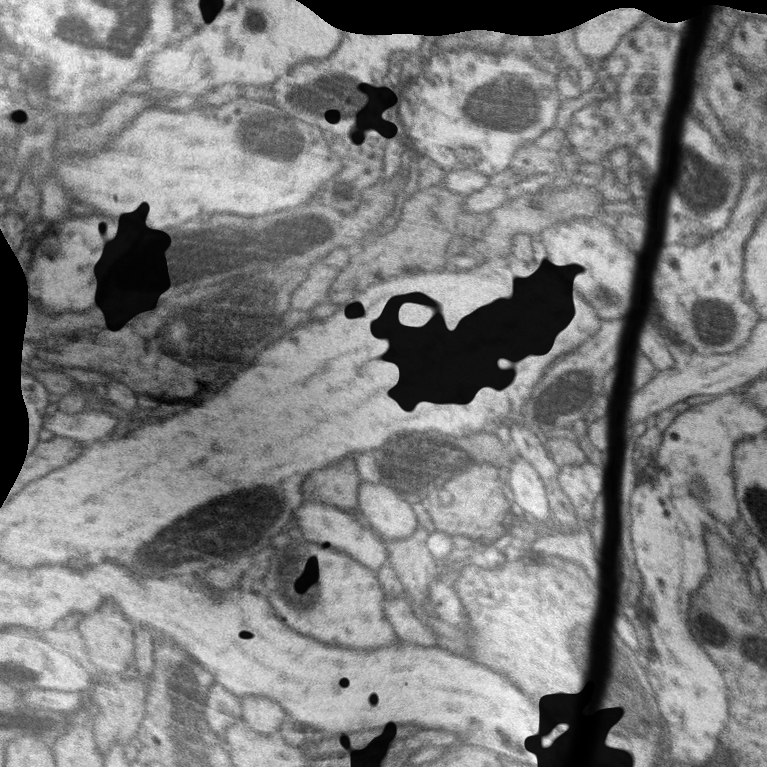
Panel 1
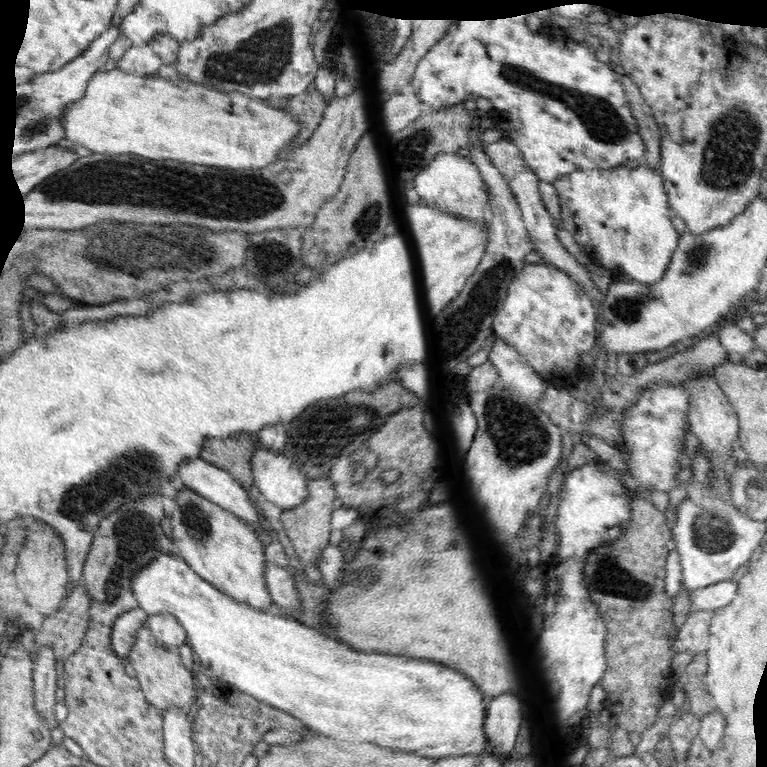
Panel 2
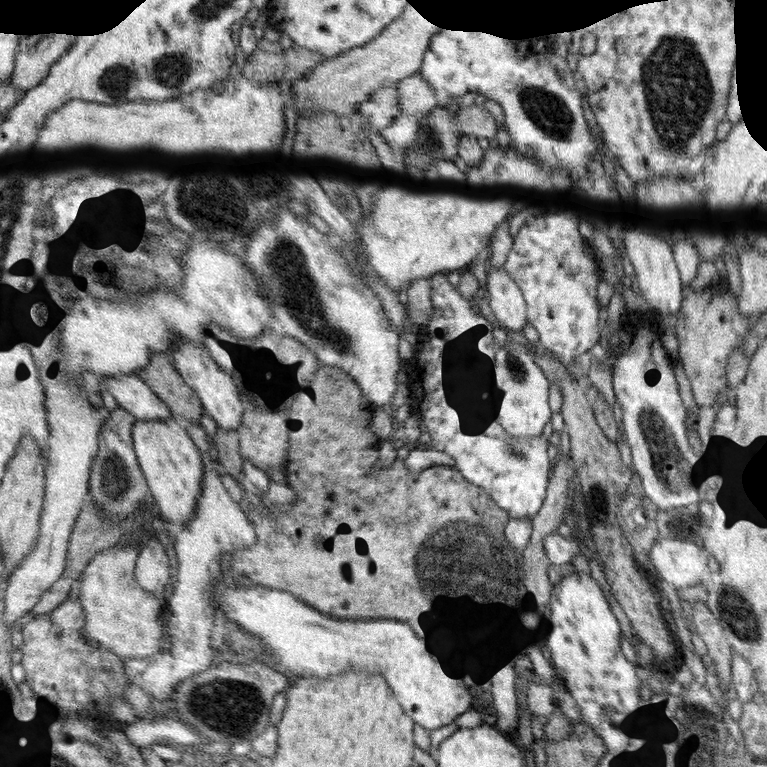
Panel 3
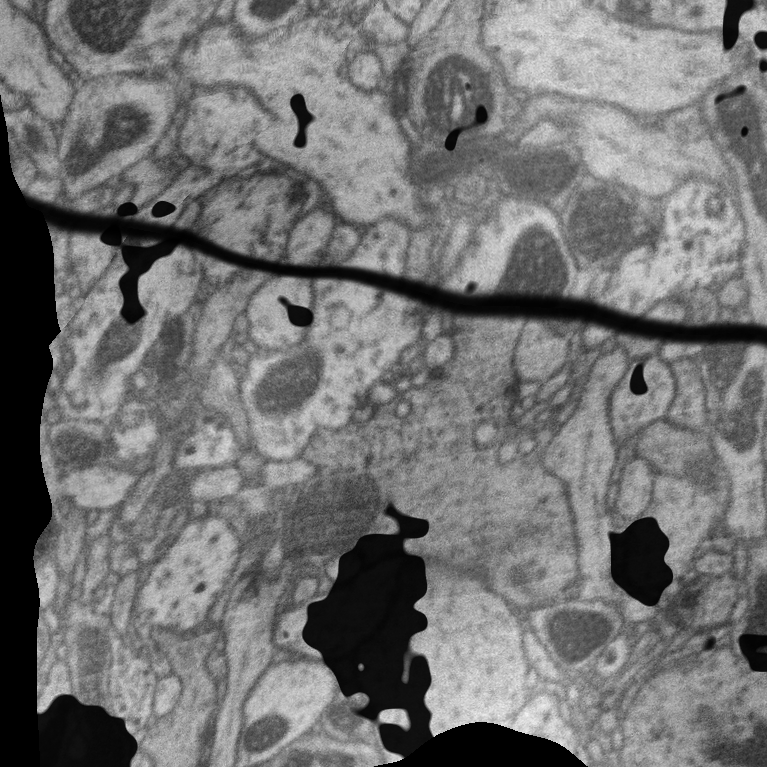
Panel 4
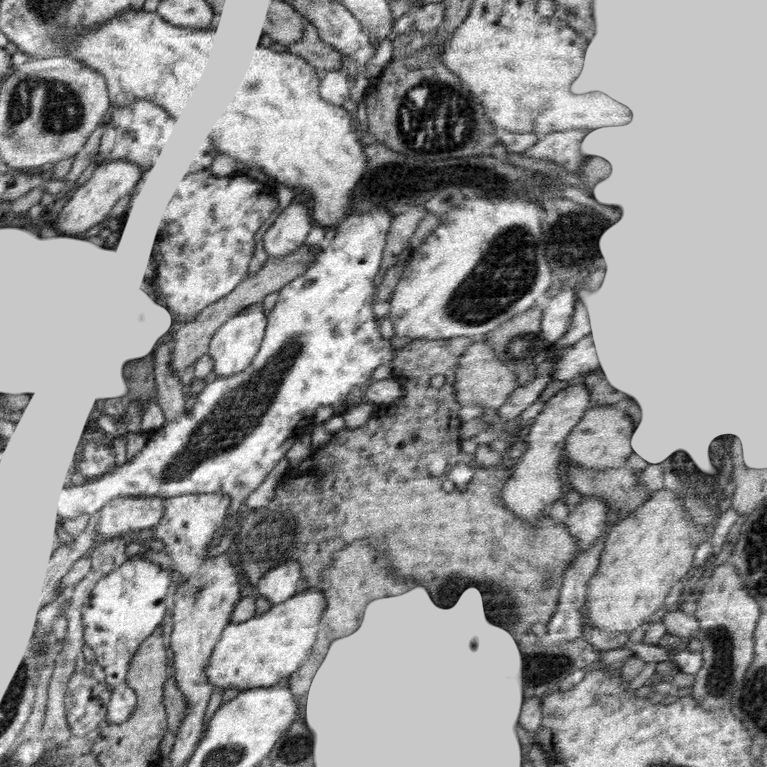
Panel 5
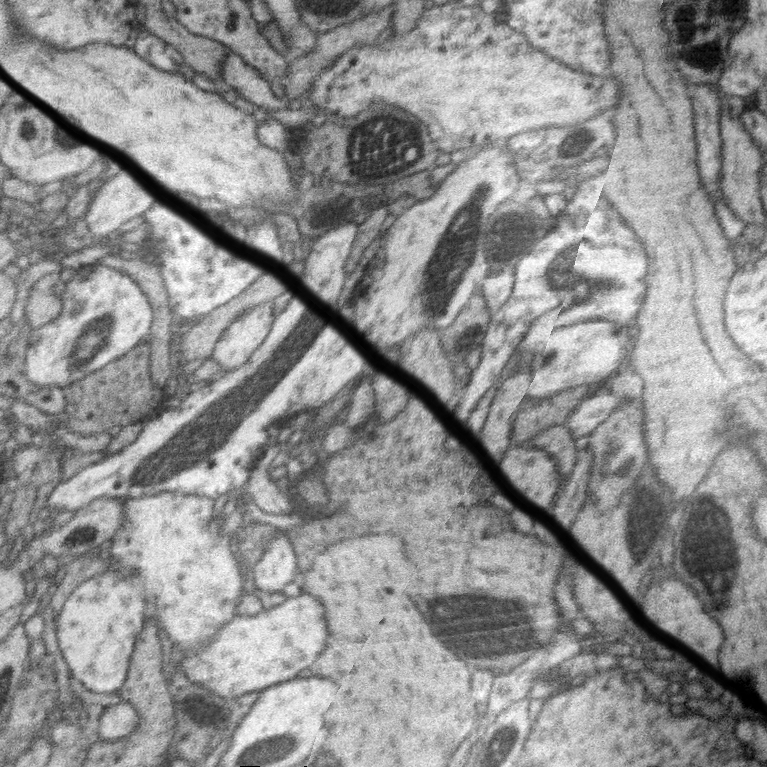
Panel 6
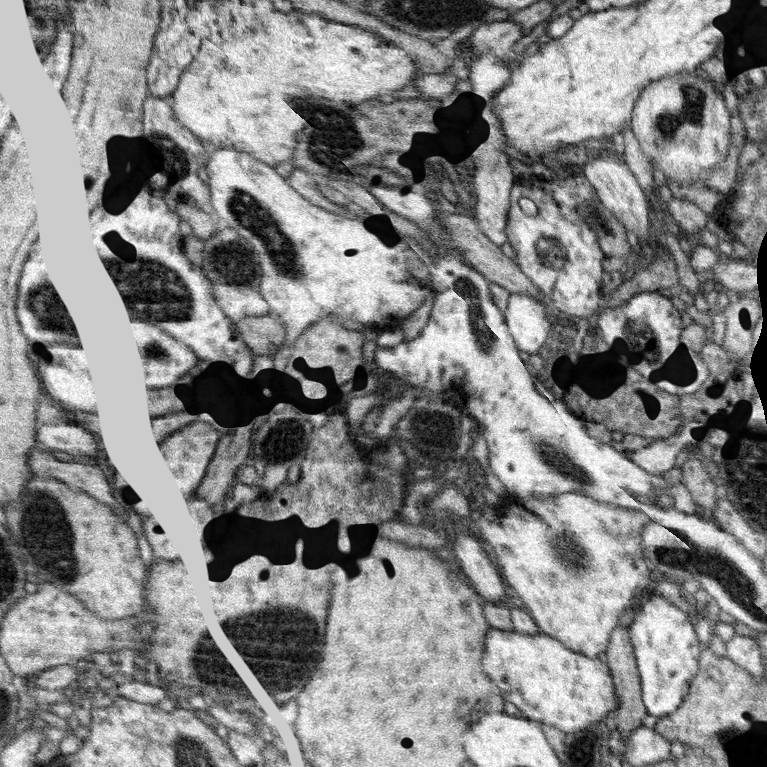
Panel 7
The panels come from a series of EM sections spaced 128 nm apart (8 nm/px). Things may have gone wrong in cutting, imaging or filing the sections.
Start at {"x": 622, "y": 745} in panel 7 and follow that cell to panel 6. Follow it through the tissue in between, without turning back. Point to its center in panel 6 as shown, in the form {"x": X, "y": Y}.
{"x": 118, "y": 721}

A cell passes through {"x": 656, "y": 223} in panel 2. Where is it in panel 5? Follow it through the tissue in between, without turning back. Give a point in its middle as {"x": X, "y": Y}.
{"x": 142, "y": 133}

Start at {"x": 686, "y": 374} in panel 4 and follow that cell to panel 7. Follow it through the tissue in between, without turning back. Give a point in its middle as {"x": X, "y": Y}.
{"x": 163, "y": 427}

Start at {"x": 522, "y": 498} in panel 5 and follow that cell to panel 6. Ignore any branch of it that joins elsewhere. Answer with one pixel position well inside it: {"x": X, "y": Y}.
{"x": 513, "y": 397}

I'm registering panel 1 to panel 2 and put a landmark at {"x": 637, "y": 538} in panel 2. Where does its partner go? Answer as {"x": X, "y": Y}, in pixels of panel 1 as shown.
{"x": 705, "y": 569}

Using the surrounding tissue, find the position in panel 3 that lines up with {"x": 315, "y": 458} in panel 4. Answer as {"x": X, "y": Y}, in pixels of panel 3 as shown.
{"x": 491, "y": 519}

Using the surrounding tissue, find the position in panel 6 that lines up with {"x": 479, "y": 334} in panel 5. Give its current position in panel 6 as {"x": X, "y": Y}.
{"x": 425, "y": 337}

